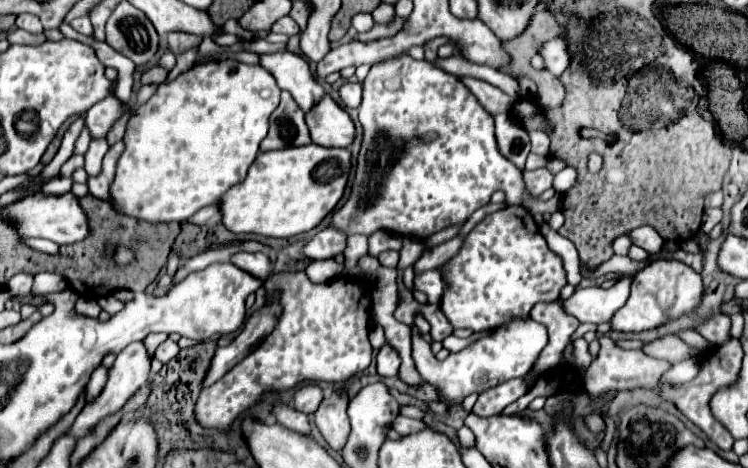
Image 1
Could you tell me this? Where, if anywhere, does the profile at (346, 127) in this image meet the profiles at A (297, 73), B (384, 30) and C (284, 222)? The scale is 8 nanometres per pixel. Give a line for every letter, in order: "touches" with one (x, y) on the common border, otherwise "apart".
A: touches (316, 105)
B: apart
C: touches (329, 146)

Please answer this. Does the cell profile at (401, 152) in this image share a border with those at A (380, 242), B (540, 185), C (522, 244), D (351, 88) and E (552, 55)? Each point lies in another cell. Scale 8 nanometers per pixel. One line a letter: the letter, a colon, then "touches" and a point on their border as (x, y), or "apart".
A: touches (386, 230)
B: touches (523, 180)
C: touches (515, 204)
D: touches (361, 95)
E: apart

